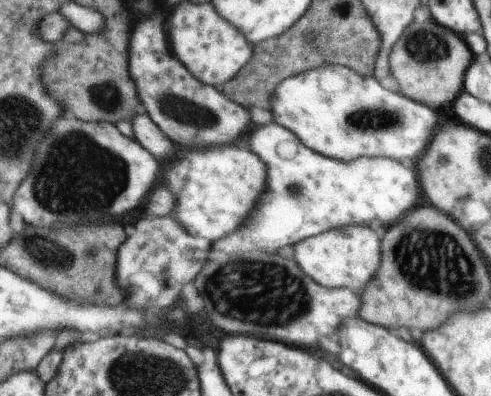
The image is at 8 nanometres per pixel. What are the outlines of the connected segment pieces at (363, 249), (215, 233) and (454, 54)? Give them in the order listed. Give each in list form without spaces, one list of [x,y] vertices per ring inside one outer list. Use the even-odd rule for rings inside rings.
[[[347,225],[314,237],[307,237],[292,246],[293,258],[299,266],[327,288],[347,287],[359,294],[379,266],[379,236],[367,225]]]
[[[211,146],[207,150],[185,148],[173,164],[167,164],[165,182],[177,196],[174,216],[196,237],[210,241],[223,238],[240,229],[243,216],[251,212],[259,194],[265,190],[267,165],[252,150],[241,146]]]
[[[433,20],[410,22],[403,38],[395,41],[390,50],[389,64],[391,76],[395,78],[401,95],[413,102],[422,103],[432,109],[443,104],[452,104],[457,92],[461,92],[461,78],[465,78],[465,68],[469,68],[471,54],[469,48],[447,28],[437,26]]]

